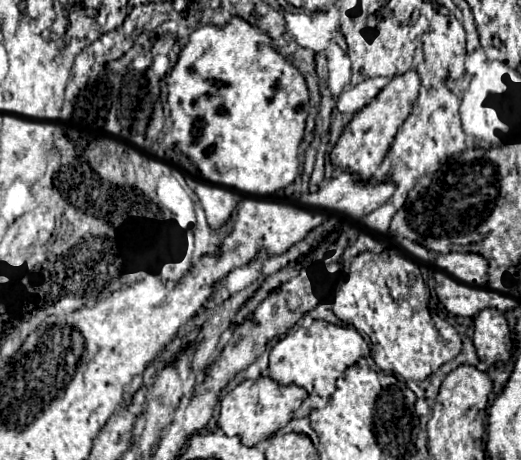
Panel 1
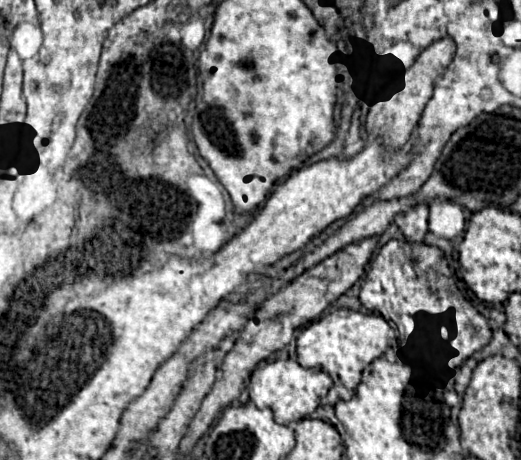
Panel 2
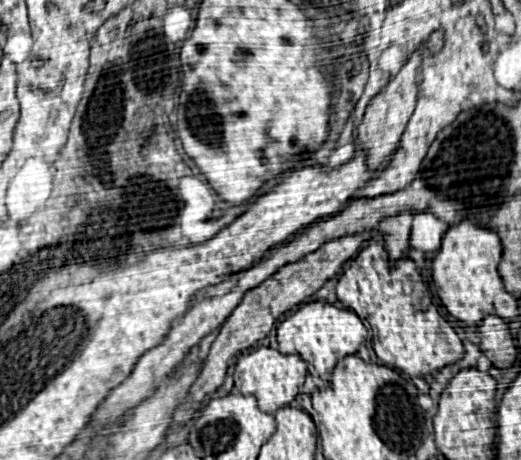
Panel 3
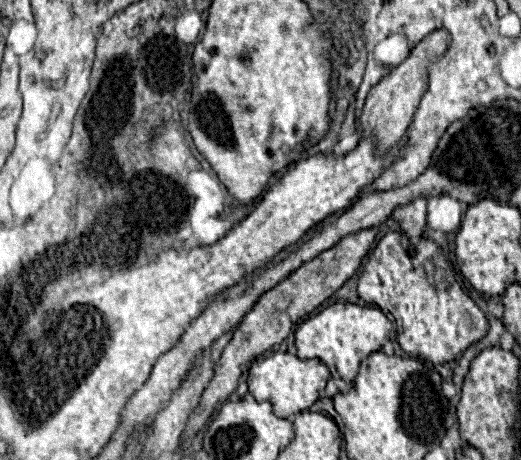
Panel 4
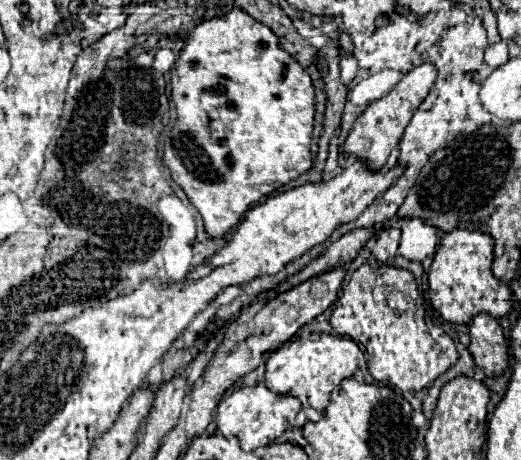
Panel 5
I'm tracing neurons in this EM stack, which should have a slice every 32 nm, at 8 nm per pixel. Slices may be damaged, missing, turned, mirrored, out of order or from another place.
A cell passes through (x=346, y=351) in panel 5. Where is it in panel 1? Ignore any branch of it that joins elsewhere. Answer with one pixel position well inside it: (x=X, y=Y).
(x=318, y=356)

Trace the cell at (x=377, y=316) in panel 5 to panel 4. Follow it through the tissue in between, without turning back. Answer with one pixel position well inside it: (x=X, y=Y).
(x=434, y=319)

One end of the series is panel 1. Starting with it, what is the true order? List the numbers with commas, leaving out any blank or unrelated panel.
1, 5, 2, 4, 3

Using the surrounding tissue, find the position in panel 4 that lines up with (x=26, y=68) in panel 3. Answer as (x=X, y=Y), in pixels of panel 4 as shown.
(x=29, y=60)

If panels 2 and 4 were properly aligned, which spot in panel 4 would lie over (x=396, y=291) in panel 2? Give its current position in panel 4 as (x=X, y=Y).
(x=394, y=283)

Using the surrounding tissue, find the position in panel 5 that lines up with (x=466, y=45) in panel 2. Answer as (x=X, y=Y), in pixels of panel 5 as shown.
(x=448, y=67)

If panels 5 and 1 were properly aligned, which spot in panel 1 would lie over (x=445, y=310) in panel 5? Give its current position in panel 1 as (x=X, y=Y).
(x=450, y=303)

